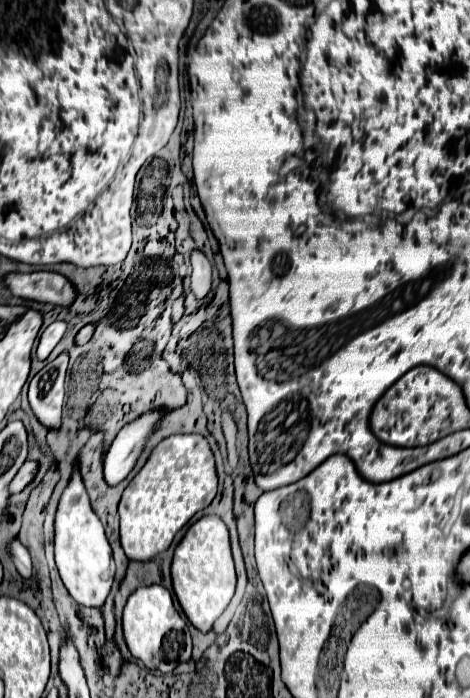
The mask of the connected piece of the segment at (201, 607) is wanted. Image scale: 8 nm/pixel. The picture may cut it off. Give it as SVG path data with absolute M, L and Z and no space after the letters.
M200 517L194 525L190 525L182 541L176 545L172 559L172 587L188 621L198 631L210 631L212 623L230 603L236 587L236 571L230 551L228 529L220 517Z

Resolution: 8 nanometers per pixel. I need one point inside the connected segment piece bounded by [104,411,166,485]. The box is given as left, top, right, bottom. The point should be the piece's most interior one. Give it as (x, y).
(122, 455)

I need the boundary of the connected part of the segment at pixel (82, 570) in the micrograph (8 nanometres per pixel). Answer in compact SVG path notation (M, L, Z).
M78 461L74 463L72 477L58 501L54 517L54 557L60 577L74 601L84 607L102 607L104 599L110 593L116 567L112 559L112 549L104 535L104 527L90 507Z

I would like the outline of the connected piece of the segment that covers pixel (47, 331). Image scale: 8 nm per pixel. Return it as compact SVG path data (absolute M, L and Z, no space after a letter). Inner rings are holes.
M54 321L48 327L44 327L38 335L38 349L36 349L36 357L38 359L46 359L50 355L50 351L58 345L58 341L62 339L66 331L66 323L64 321Z

